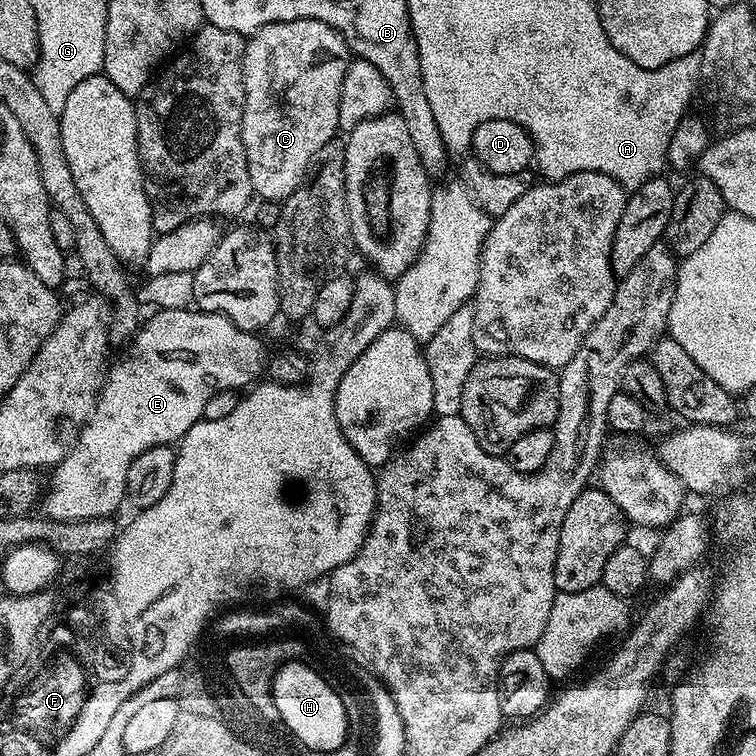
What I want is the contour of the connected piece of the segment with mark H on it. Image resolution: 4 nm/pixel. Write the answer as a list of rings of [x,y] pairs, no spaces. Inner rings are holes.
[[[287,662],[279,666],[272,679],[272,702],[281,714],[281,721],[300,744],[302,742],[321,754],[338,751],[345,747],[344,739],[348,736],[348,710],[323,675],[302,663]]]

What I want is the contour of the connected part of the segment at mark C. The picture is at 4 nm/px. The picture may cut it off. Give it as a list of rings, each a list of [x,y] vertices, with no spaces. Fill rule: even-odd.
[[[279,20],[252,33],[244,50],[244,113],[240,137],[246,150],[252,191],[260,200],[283,202],[304,183],[322,146],[337,135],[338,102],[349,63],[350,49],[344,35],[321,20]]]

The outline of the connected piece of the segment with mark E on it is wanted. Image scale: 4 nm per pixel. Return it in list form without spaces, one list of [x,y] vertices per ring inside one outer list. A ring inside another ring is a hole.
[[[162,308],[155,313],[157,316],[149,320],[147,317],[146,323],[131,337],[132,349],[128,356],[107,369],[100,395],[104,404],[112,404],[112,416],[116,416],[116,424],[112,424],[112,428],[116,428],[116,432],[120,432],[120,428],[124,428],[124,432],[132,432],[132,436],[136,436],[136,452],[139,454],[155,444],[172,446],[183,440],[190,426],[202,419],[206,402],[210,402],[214,393],[231,388],[243,389],[244,356],[256,356],[260,352],[260,344],[255,340],[257,337],[251,332],[243,332],[228,317],[189,308]]]

